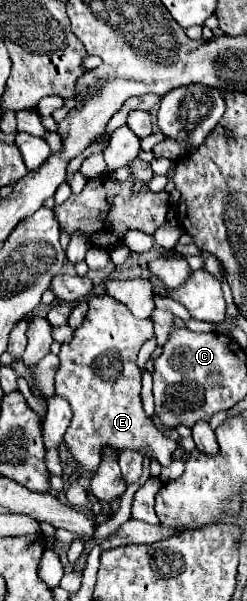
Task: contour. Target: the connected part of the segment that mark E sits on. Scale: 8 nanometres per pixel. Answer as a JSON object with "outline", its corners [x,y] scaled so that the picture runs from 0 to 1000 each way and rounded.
{"outline":[[[429,489],[356,496],[356,509],[332,542],[300,552],[291,569],[251,572],[235,589],[243,612],[227,622],[227,656],[267,662],[291,676],[291,702],[259,722],[275,749],[300,765],[356,782],[397,779],[421,742],[453,742],[462,749],[534,745],[583,759],[632,762],[648,775],[688,775],[696,755],[737,749],[737,742],[656,725],[615,696],[583,689],[567,666],[567,616],[551,609],[551,592],[575,572],[623,562],[615,532],[543,529],[502,506]]]}

